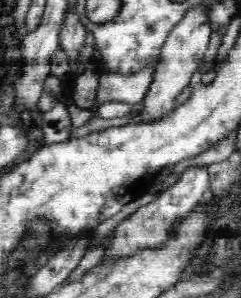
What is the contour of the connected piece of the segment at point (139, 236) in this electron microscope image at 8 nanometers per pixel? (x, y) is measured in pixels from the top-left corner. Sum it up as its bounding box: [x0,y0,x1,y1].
[102,165,210,260]

